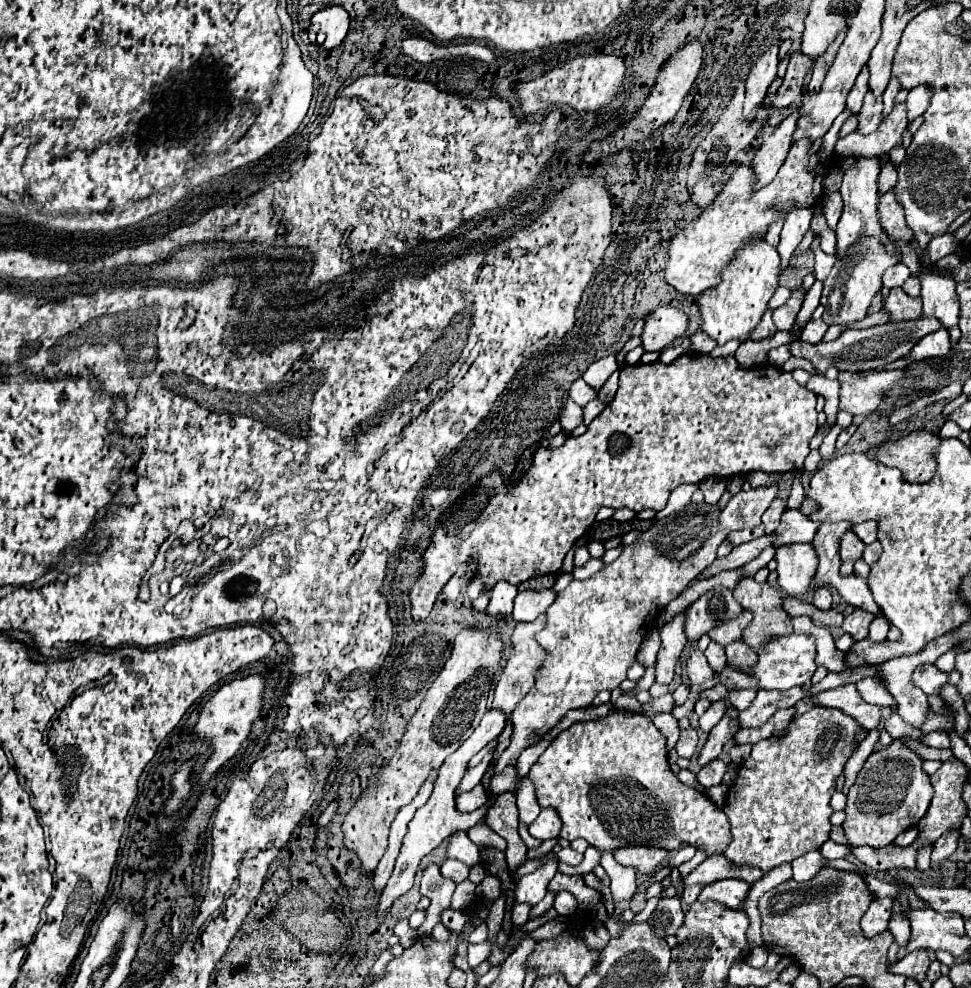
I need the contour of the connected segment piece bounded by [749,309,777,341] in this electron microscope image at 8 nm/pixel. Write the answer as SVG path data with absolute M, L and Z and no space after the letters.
M767 309L767 313L763 313L763 317L761 317L761 321L759 321L759 325L757 325L757 329L751 333L749 339L753 339L753 341L761 341L761 339L773 335L775 331L777 331L777 329L775 329L773 319L771 319L771 309Z

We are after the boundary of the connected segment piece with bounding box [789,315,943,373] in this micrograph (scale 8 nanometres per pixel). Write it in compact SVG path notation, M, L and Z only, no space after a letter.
M917 317L915 321L891 321L885 325L875 325L869 329L849 329L845 331L839 339L835 341L827 341L827 343L819 343L819 345L807 345L803 341L791 341L789 343L789 351L793 357L805 357L809 359L821 373L825 373L825 369L829 365L835 365L839 371L867 371L867 369L877 369L883 365L889 365L905 355L909 355L909 351L913 349L913 345L923 339L929 333L939 331L943 325L939 325L939 321L935 321L935 317Z

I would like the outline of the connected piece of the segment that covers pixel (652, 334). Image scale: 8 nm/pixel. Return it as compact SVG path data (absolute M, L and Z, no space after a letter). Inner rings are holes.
M657 307L645 317L641 345L645 351L663 351L673 339L685 335L687 315L675 307Z

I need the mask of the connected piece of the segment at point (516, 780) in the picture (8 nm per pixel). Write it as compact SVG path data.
M507 767L499 777L491 779L491 787L489 789L491 789L493 795L499 795L503 791L517 791L519 783L521 783L521 777L517 777L515 767Z

